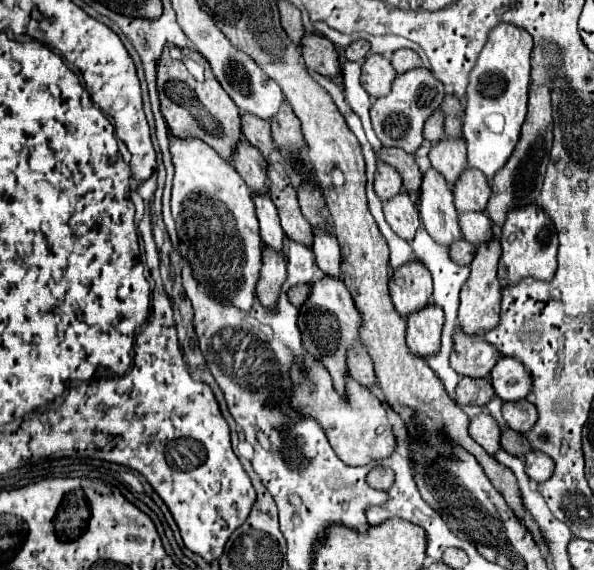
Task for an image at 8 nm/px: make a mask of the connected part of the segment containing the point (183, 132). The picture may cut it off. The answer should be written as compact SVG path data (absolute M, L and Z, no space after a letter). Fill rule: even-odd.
M165 46L161 60L157 62L157 92L161 100L161 114L165 116L173 136L181 136L181 138L197 136L227 160L231 158L237 140L241 140L239 110L233 104L233 100L229 100L229 94L217 84L217 80L213 80L209 62L193 48L185 48L185 54L205 68L205 78L201 82L193 80L185 64L179 60L173 60L169 56L169 48Z

